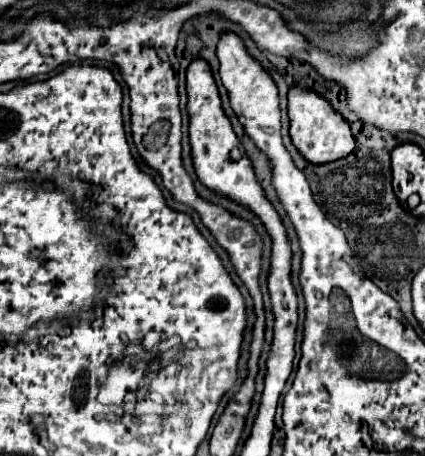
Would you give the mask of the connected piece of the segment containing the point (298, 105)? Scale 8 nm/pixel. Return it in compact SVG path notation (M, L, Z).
M294 84L288 92L288 116L290 116L290 136L296 148L308 162L332 162L350 154L356 146L350 124L332 108L332 104L310 88Z

